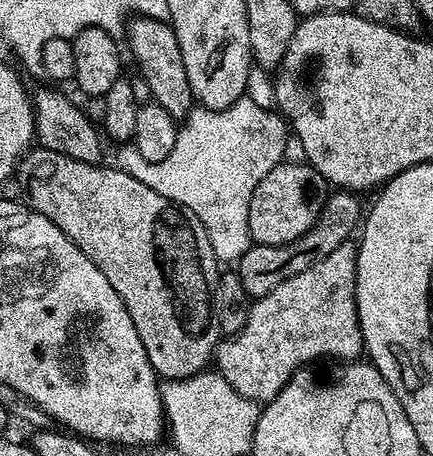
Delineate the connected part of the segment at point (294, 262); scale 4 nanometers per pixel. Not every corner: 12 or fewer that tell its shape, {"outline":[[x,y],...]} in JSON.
{"outline":[[328,193],[297,240],[252,244],[237,273],[254,300],[325,260],[356,233],[358,193]]}

